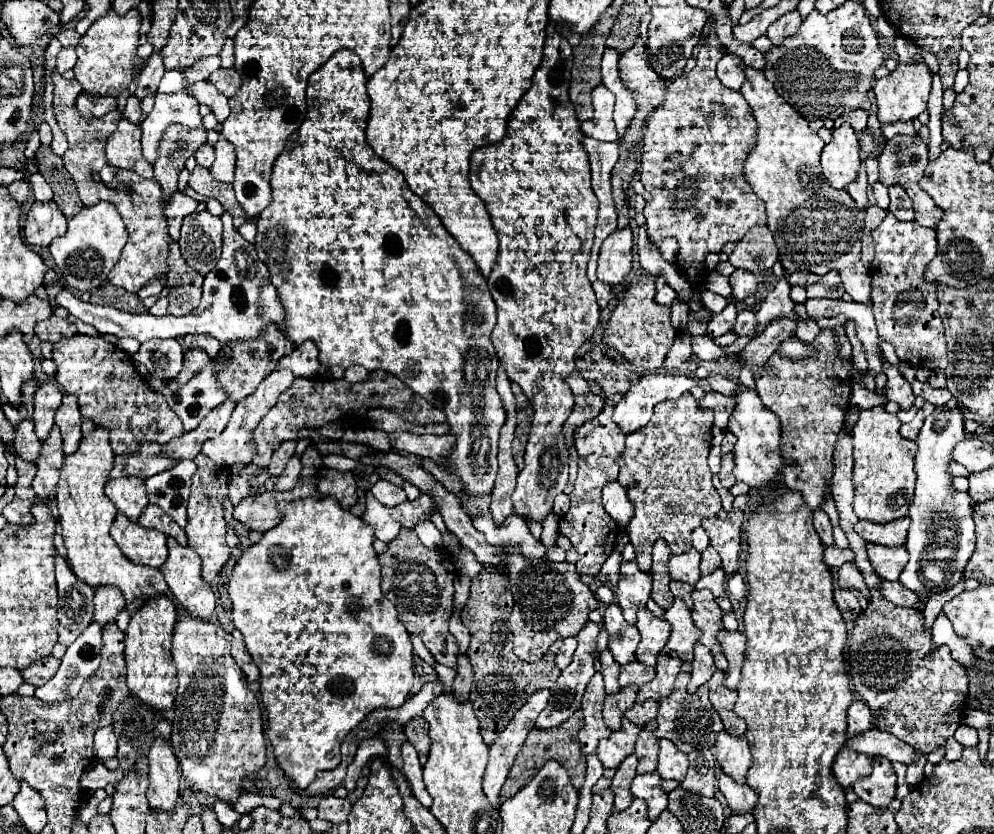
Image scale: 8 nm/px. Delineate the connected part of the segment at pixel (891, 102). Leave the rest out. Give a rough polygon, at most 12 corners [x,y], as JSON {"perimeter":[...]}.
{"perimeter":[[923,59],[877,79],[877,119],[913,121],[927,109]]}

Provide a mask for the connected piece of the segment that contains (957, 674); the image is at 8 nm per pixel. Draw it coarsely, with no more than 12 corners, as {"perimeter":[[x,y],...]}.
{"perimeter":[[853,439],[831,493],[869,605],[845,671],[875,727],[921,753],[967,705],[967,669],[933,649],[923,613],[879,591],[855,533]]}

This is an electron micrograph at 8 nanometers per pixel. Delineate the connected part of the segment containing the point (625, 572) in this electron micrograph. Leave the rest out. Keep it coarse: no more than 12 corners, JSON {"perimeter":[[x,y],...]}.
{"perimeter":[[635,561],[621,563],[617,603],[625,621],[651,597],[651,575]]}

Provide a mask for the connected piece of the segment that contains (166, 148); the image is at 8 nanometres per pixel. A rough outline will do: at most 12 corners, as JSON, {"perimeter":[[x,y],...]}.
{"perimeter":[[165,129],[155,161],[163,201],[185,161],[207,143],[205,129]]}

